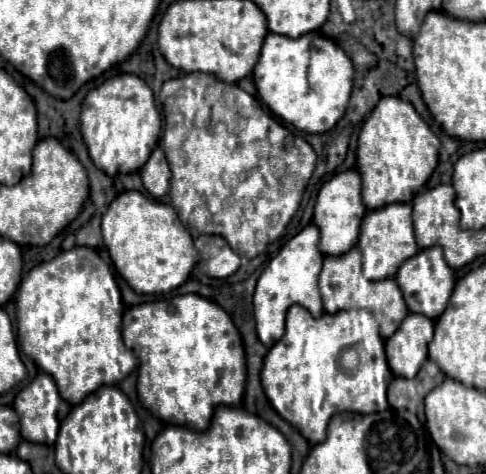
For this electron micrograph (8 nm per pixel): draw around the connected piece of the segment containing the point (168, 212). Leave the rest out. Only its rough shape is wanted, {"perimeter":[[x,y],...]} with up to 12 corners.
{"perimeter":[[122,192],[102,216],[120,276],[168,294],[198,260],[176,210]]}

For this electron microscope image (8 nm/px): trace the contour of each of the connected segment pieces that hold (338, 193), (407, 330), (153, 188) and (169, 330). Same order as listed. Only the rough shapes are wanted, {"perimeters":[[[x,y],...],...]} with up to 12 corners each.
{"perimeters":[[[356,170],[328,180],[314,206],[320,252],[358,244],[366,206]],[[408,314],[386,340],[394,376],[414,378],[428,358],[434,322]],[[162,148],[140,170],[150,196],[170,192],[170,168]],[[216,302],[132,306],[140,404],[204,432],[242,404],[242,338]]]}

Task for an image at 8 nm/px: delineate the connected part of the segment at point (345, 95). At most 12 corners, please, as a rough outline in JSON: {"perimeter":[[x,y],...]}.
{"perimeter":[[270,32],[252,78],[302,132],[332,130],[354,68],[318,32]]}

